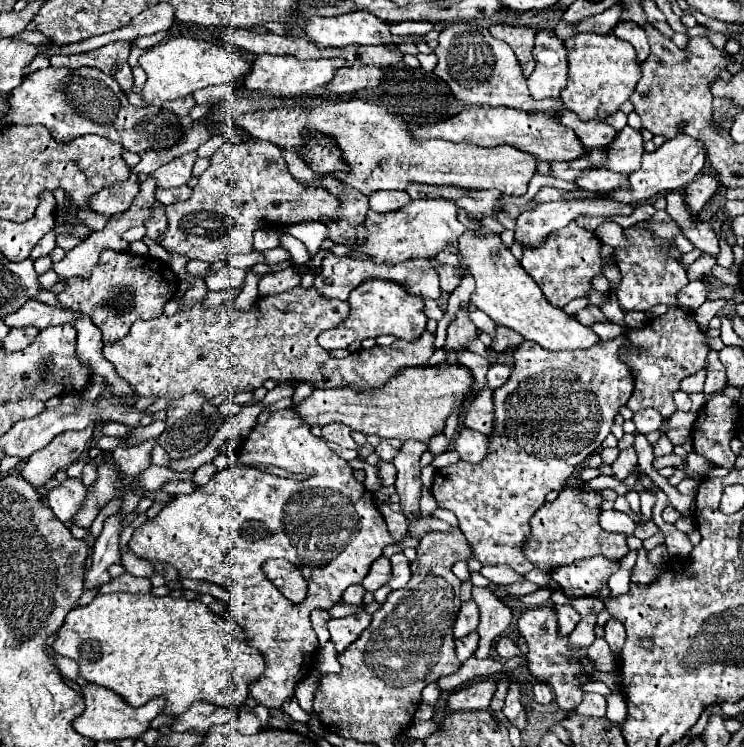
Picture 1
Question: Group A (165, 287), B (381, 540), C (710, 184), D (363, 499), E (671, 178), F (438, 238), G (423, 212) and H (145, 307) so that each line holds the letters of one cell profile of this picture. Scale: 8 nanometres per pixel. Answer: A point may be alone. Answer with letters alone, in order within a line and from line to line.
A H
B D
C
E
F G

